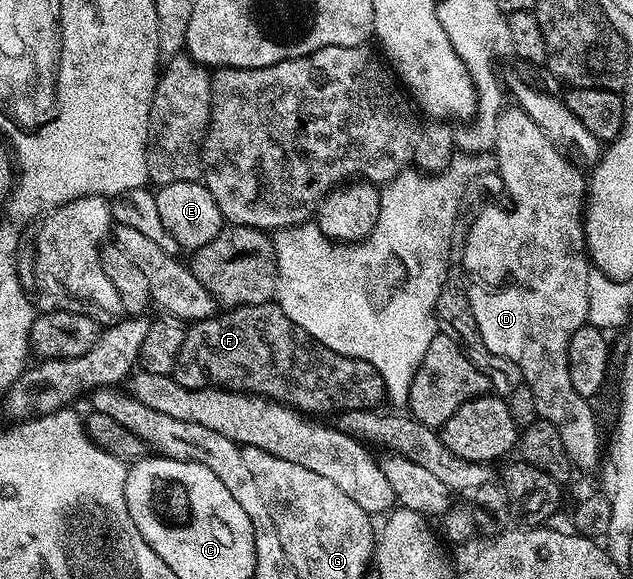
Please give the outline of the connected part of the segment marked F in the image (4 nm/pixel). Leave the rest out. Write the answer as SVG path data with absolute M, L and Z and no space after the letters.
M273 300L254 306L234 306L192 323L186 329L183 348L179 348L179 360L175 360L171 376L188 390L204 390L212 386L232 388L238 392L259 394L274 402L284 402L309 416L325 416L321 414L328 410L344 412L373 408L383 398L383 383L375 370L357 358L331 352L331 348L307 336L303 328L287 320L283 308Z

